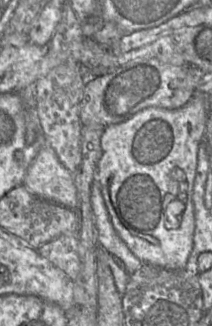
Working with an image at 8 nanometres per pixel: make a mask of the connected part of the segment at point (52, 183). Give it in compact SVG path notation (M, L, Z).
M46 143L30 164L24 179L26 188L36 196L77 210L78 190L72 174Z

